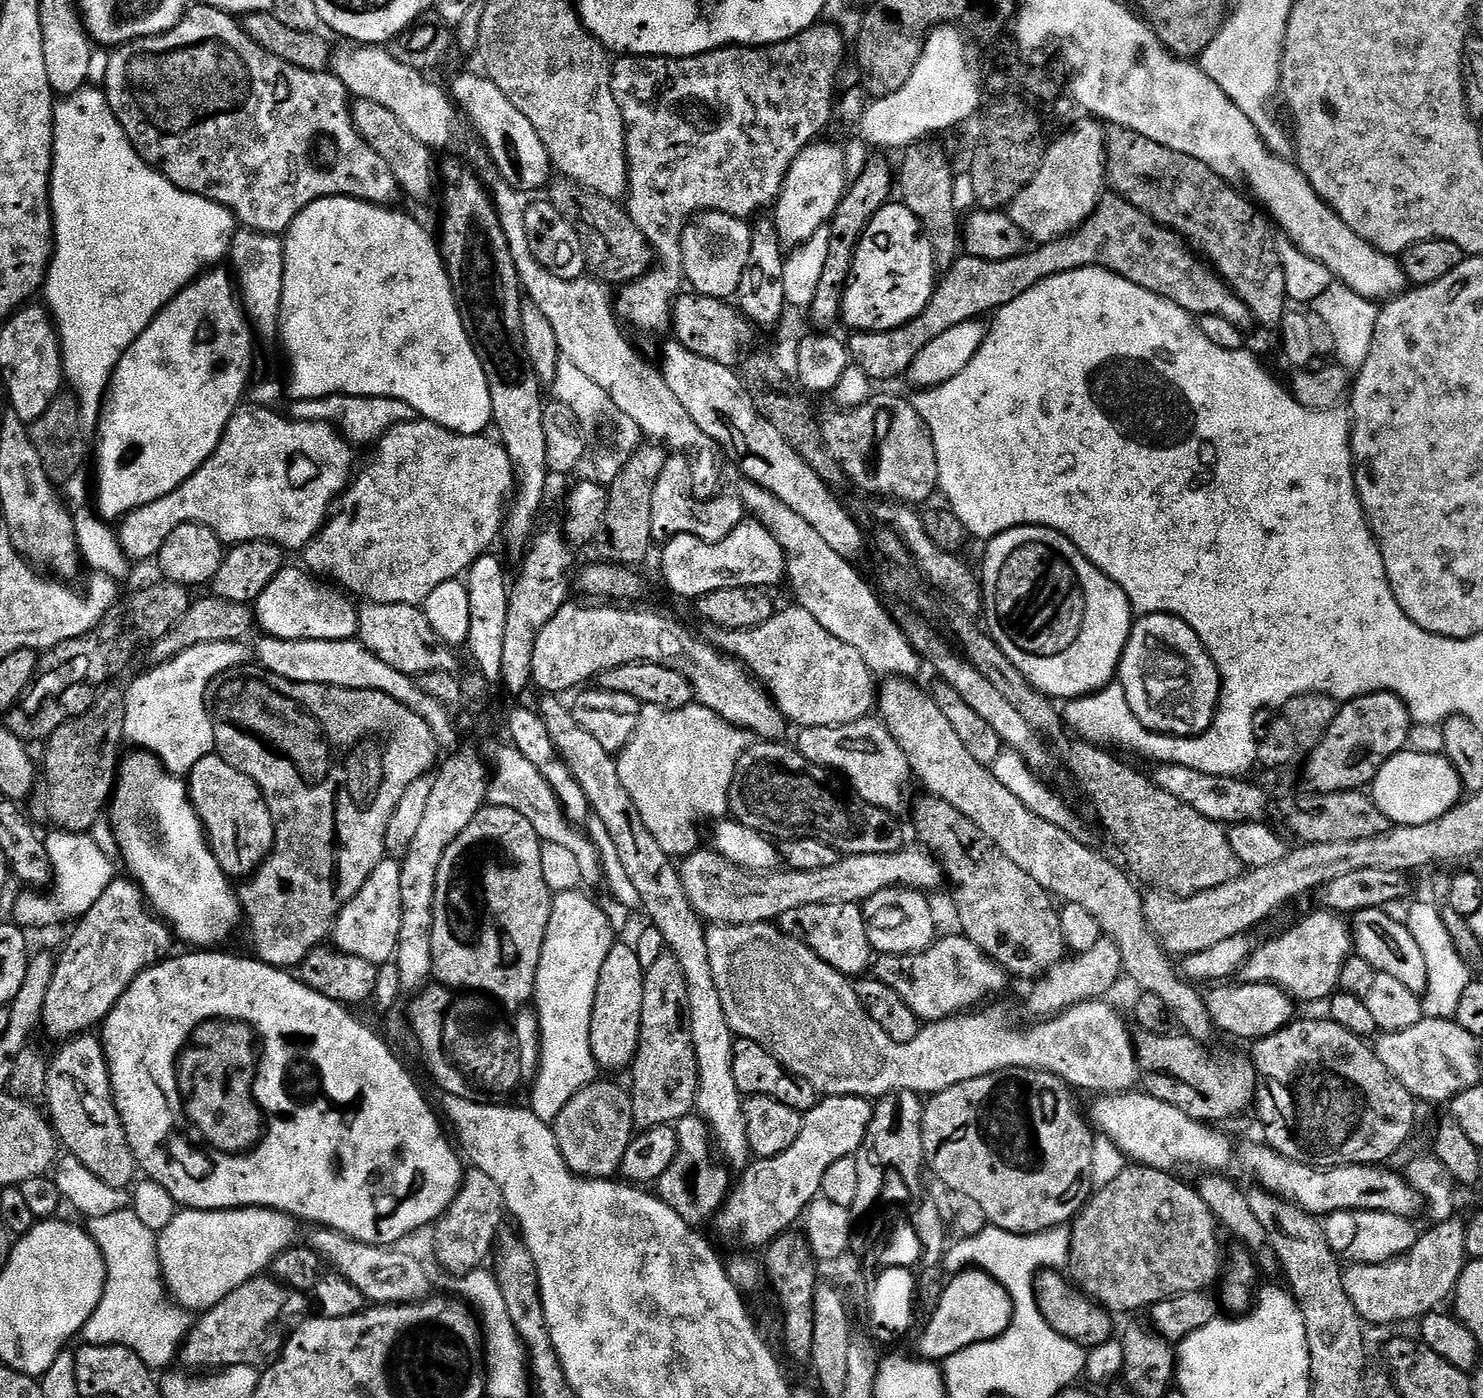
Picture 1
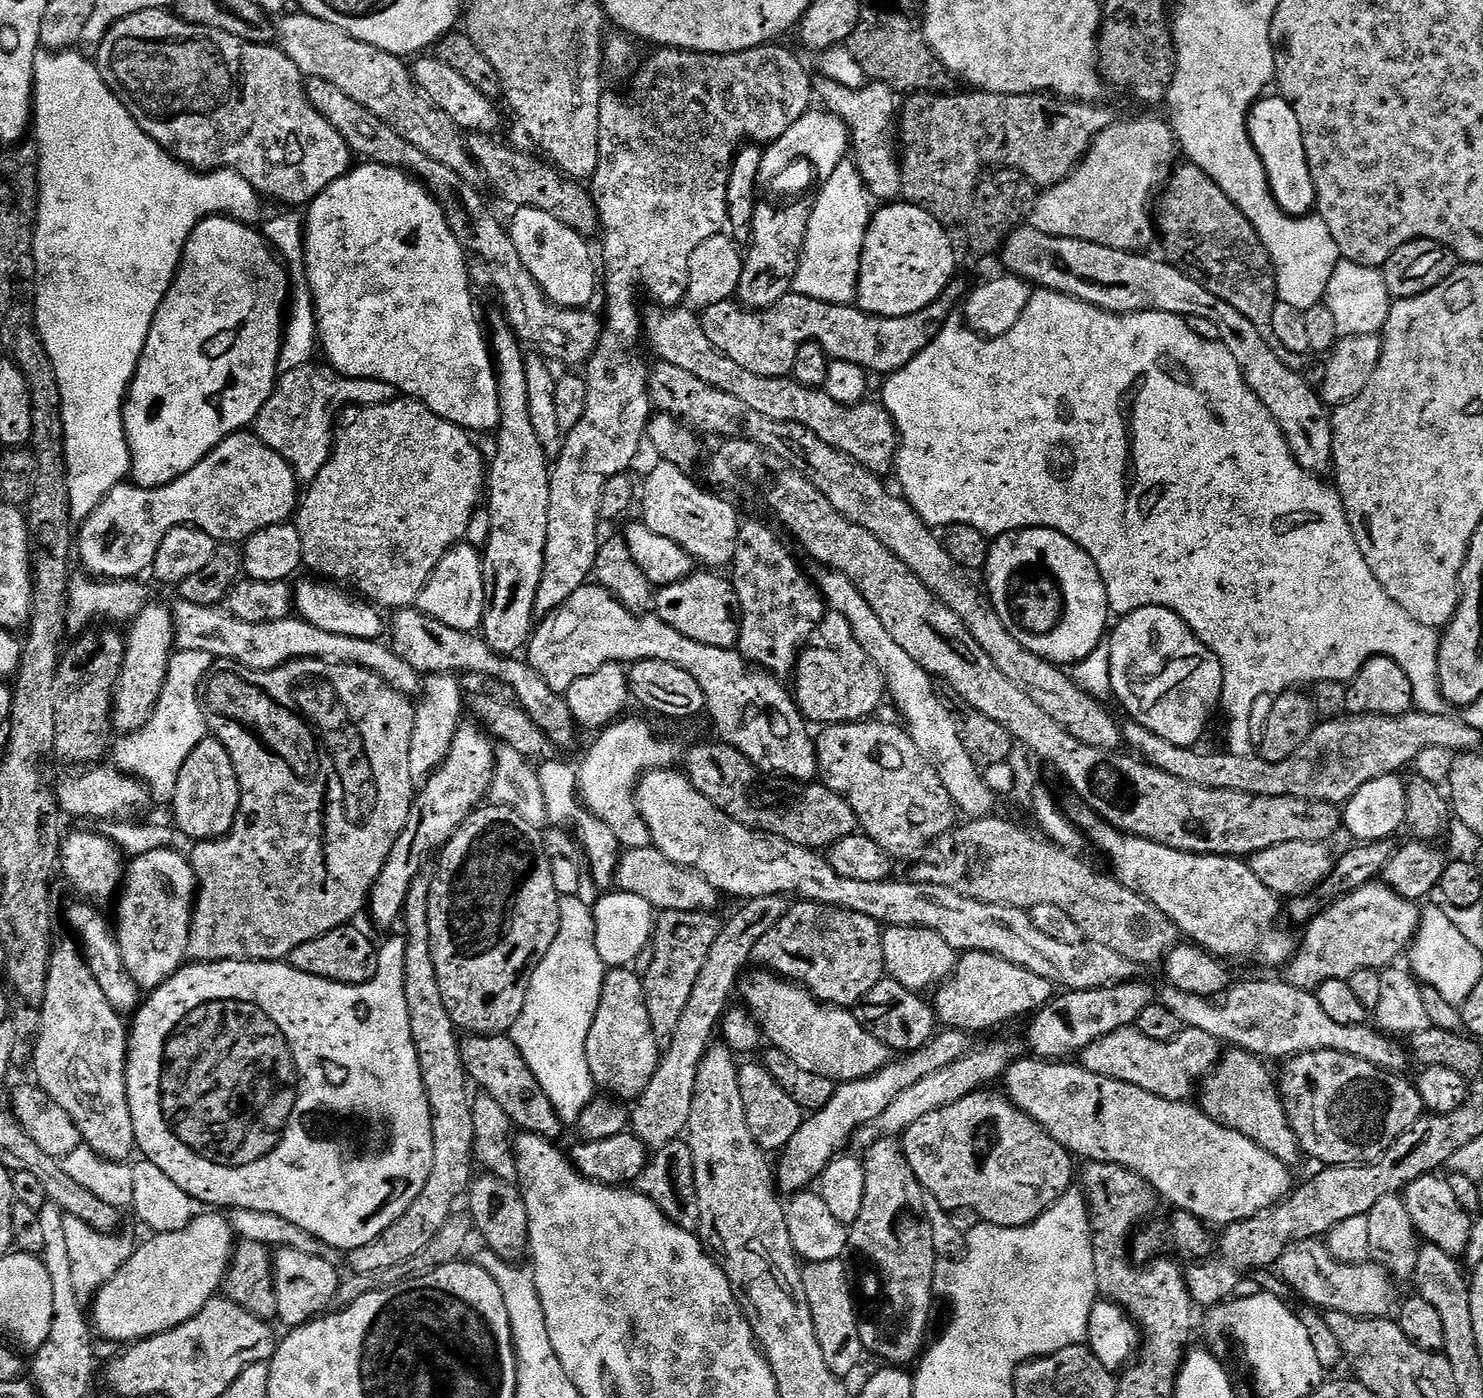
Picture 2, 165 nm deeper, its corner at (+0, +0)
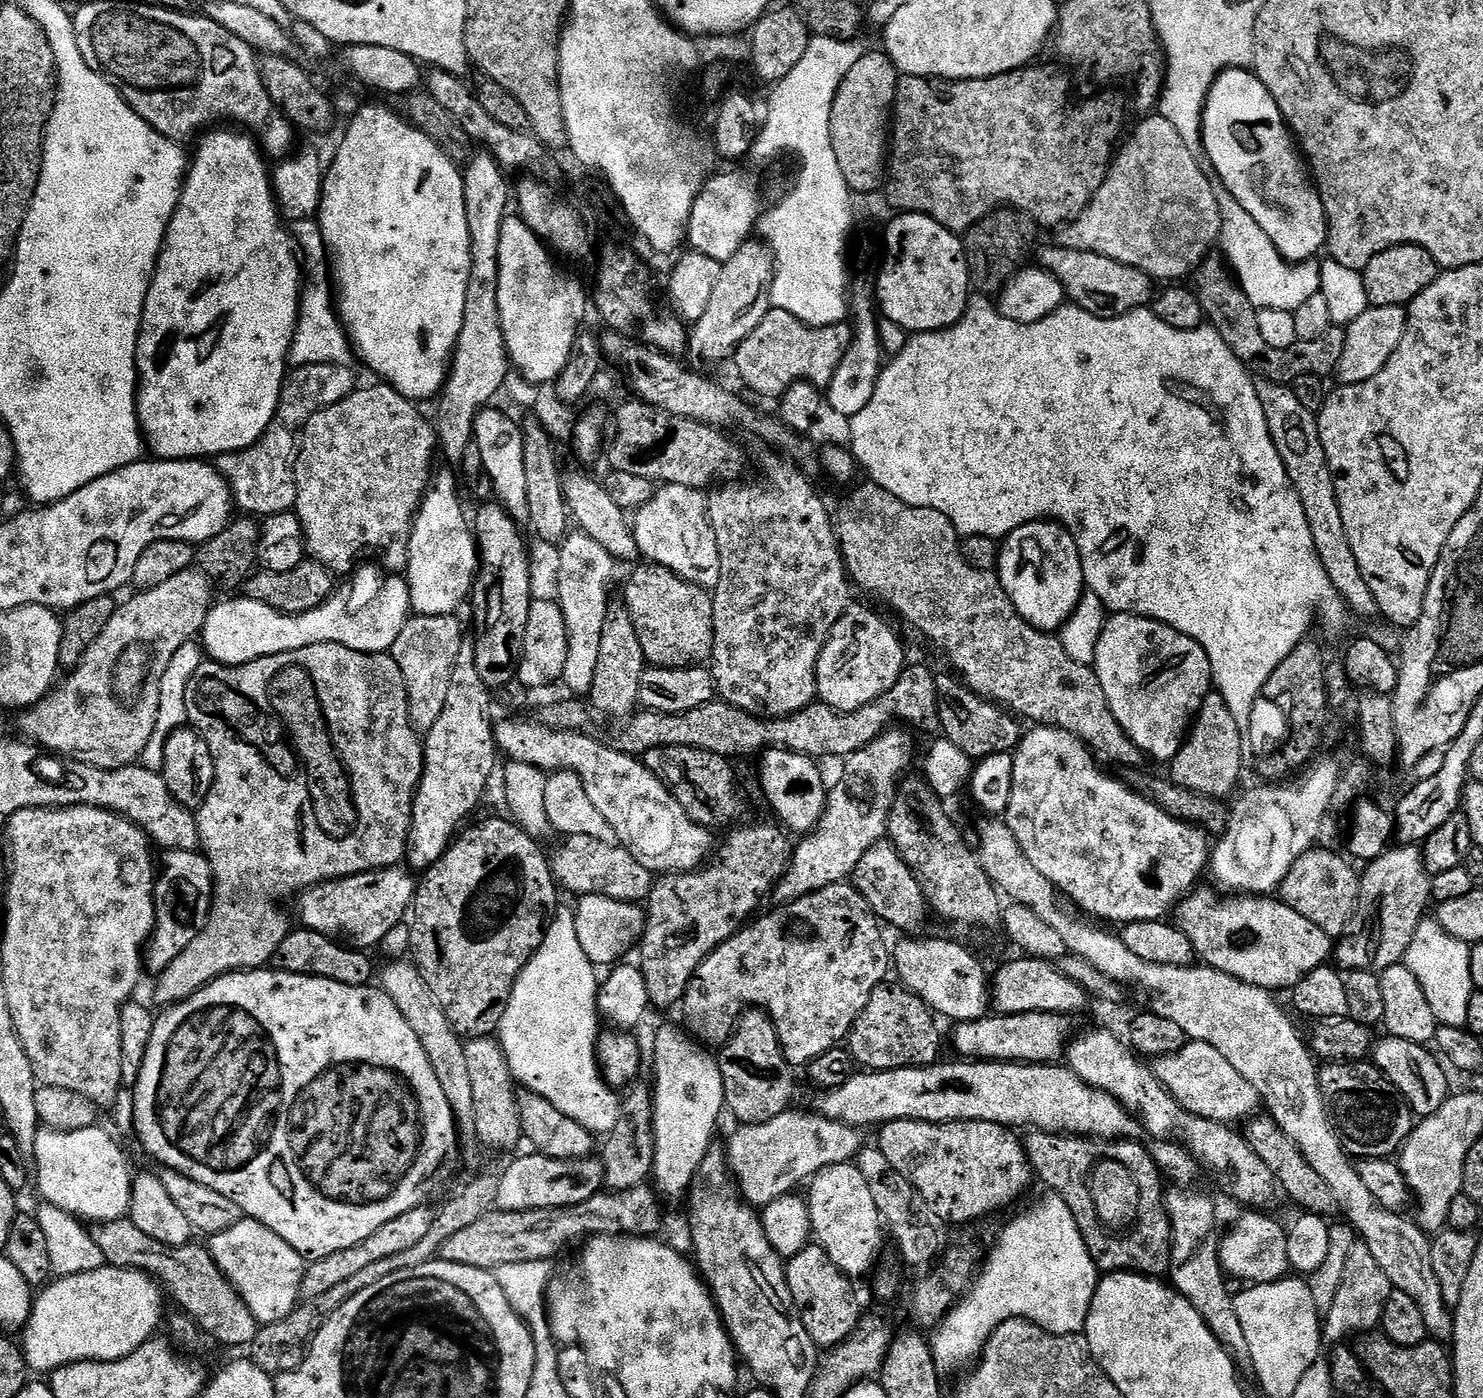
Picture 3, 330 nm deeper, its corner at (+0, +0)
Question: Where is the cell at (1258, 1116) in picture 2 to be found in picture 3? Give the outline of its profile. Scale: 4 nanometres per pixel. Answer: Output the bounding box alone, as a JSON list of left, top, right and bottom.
[1244,1114,1338,1216]

